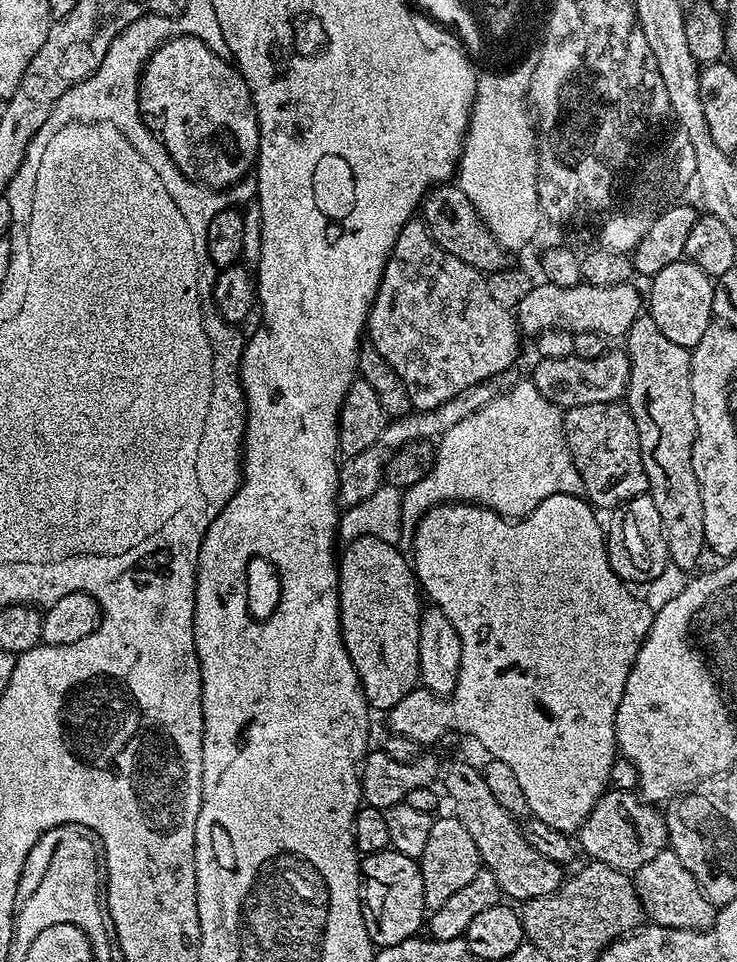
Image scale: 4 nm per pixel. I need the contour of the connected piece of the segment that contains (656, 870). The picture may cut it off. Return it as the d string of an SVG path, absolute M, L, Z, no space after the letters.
M665 850L658 854L658 858L646 862L646 866L634 873L634 883L651 923L659 924L662 928L703 930L711 928L716 920L717 905L708 899L694 874L683 865L674 851Z

